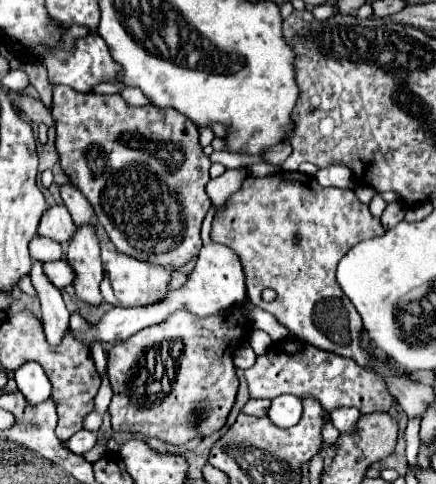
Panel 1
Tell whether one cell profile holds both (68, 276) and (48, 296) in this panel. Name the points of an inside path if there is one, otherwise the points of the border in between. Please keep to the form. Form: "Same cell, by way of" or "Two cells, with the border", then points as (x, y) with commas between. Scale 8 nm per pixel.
Two cells, with the border (43, 262), (42, 267), (44, 267), (44, 273), (46, 274), (46, 277), (50, 279), (50, 281), (56, 286), (56, 288), (63, 291)

